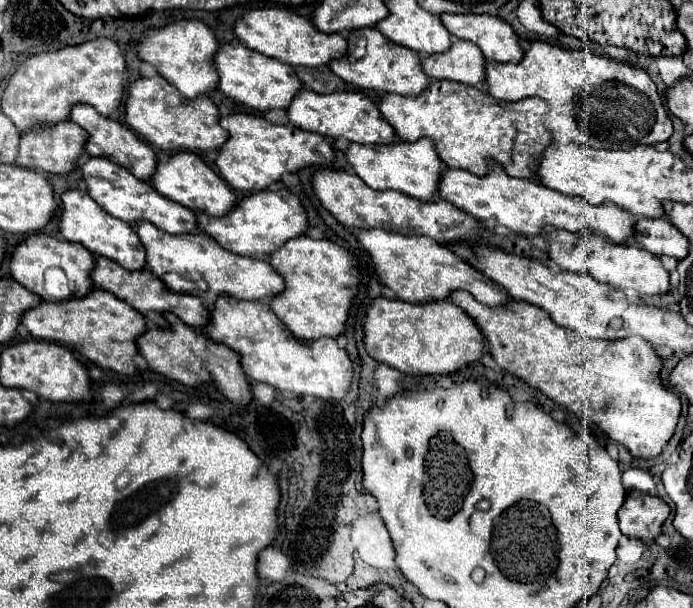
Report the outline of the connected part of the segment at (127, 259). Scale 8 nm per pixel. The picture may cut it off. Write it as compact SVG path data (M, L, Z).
M69 189L61 195L61 207L59 207L59 233L63 239L71 243L81 243L87 247L93 255L103 255L125 269L143 269L145 267L145 249L133 231L133 227L121 219L111 217L105 213L85 191L79 189Z

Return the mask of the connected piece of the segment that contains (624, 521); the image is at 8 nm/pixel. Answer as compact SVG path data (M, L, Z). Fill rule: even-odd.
M631 491L627 493L617 517L623 535L653 541L669 517L669 505L659 497Z

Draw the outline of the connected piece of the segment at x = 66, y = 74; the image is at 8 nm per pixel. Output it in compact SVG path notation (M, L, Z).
M93 39L81 45L67 45L59 51L35 53L11 75L3 91L1 109L19 131L27 131L37 123L69 119L73 103L87 103L107 117L123 101L123 71L125 59L119 45L111 39Z

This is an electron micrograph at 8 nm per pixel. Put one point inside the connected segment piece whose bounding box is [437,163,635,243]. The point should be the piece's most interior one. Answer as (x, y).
(523, 206)

